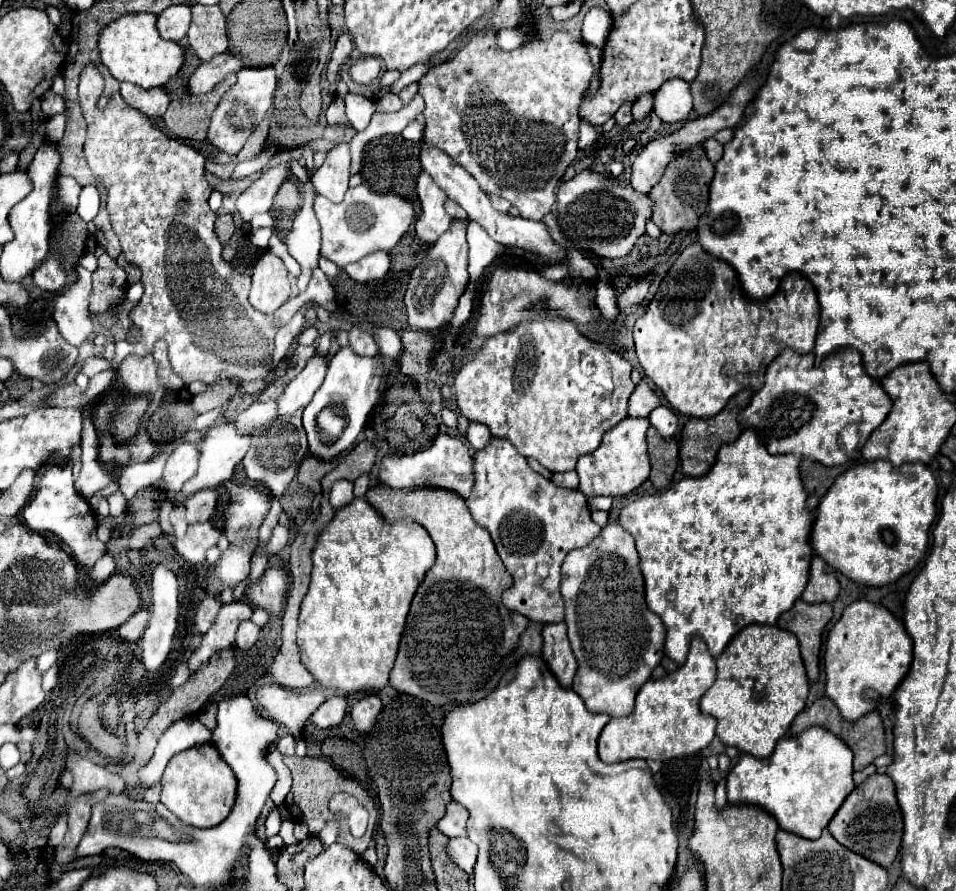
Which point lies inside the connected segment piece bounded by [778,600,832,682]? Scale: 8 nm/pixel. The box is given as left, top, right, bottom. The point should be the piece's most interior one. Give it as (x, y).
(807, 621)

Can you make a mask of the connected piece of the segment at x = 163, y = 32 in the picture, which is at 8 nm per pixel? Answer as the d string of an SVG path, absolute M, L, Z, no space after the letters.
M178 4L178 6L168 6L162 14L158 14L158 32L162 38L180 42L190 26L190 6L188 4Z

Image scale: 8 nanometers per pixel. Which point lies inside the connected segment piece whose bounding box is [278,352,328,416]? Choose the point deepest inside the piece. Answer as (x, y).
(299, 392)

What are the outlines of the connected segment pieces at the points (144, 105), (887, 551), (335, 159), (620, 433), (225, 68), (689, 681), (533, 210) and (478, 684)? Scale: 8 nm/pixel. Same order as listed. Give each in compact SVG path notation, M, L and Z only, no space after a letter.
M122 82L120 84L120 94L128 104L132 104L142 114L152 116L152 118L160 118L170 104L170 98L162 88L144 90L144 88L136 88L136 84Z
M874 460L852 466L836 478L826 496L820 500L818 514L810 530L810 546L834 570L842 572L856 584L884 586L888 582L896 582L926 554L930 526L936 518L936 494L936 480L930 468L920 462L902 464L900 468L894 468L888 460Z
M336 144L324 164L312 174L312 184L318 194L326 196L332 202L340 202L348 190L350 178L350 150L348 144Z
M624 418L602 438L600 448L584 454L578 460L576 472L580 476L580 492L584 494L630 494L650 476L650 460L646 454L648 418Z
M224 52L220 56L214 56L210 62L200 62L198 68L194 70L192 76L188 76L186 86L188 86L188 94L190 96L198 96L204 92L210 92L222 78L226 78L232 72L238 72L242 68L242 62Z
M700 636L690 642L684 666L670 672L660 680L648 680L638 696L636 708L630 716L610 720L598 738L598 756L606 764L624 760L672 760L700 752L706 748L714 734L718 720L700 712L700 698L716 678L716 662Z
M496 28L480 30L448 62L428 70L420 80L418 94L424 98L426 130L424 140L442 148L452 160L468 170L480 188L486 188L486 176L498 182L500 196L510 200L526 220L542 220L556 202L556 190L564 170L578 154L578 108L582 92L594 74L586 46L568 32L556 32L546 40L532 40L518 50L500 50L496 46Z
M376 484L376 486L372 486L372 488L366 492L366 500L368 500L386 520L392 520L392 522L394 522L394 520L400 520L400 518L404 518L404 516L416 520L418 524L422 524L422 526L428 530L430 538L432 538L434 544L436 544L436 562L434 562L434 566L426 572L424 582L418 586L418 590L416 590L416 594L414 594L414 600L412 600L412 606L410 606L408 618L406 618L406 628L404 628L404 634L402 634L402 640L400 640L400 650L398 650L394 668L392 668L392 672L390 672L390 684L392 684L398 692L412 694L412 696L416 696L416 698L420 698L420 700L424 700L424 702L432 702L434 706L448 706L448 704L450 704L450 706L458 706L458 704L468 704L468 702L474 702L474 700L484 698L484 682L494 676L494 672L496 672L498 666L500 666L500 660L502 660L510 650L514 650L514 646L516 646L516 642L518 642L518 636L524 632L524 628L526 628L526 624L528 624L528 620L526 620L522 614L512 612L512 610L506 610L504 604L502 604L502 598L500 598L500 596L502 596L502 590L506 590L506 588L512 584L512 576L510 576L510 572L504 568L500 556L496 554L494 542L492 542L492 538L488 536L488 530L480 528L480 526L472 520L472 516L470 516L470 512L468 512L468 508L466 508L462 496L456 496L456 492L446 492L444 488L394 490L394 488Z

